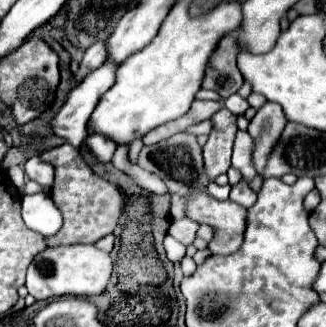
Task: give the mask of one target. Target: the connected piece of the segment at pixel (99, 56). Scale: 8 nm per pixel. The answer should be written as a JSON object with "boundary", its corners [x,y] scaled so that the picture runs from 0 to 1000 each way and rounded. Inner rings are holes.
{"boundary":[[[322,122],[310,128],[291,128],[285,141],[267,147],[255,183],[248,183],[248,202],[242,202],[242,220],[230,226],[230,245],[248,251],[273,220],[285,220],[291,208],[304,208],[316,190],[328,183],[328,141],[322,141]]]}

